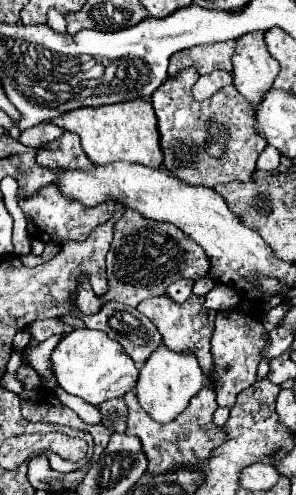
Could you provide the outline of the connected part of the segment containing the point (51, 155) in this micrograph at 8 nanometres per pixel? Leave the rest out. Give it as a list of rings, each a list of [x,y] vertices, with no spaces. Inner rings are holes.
[[[67,132],[61,138],[41,146],[37,150],[35,160],[39,162],[39,166],[49,168],[49,170],[75,170],[75,168],[91,170],[95,168],[95,164],[81,150],[79,136],[75,136],[73,132]]]

